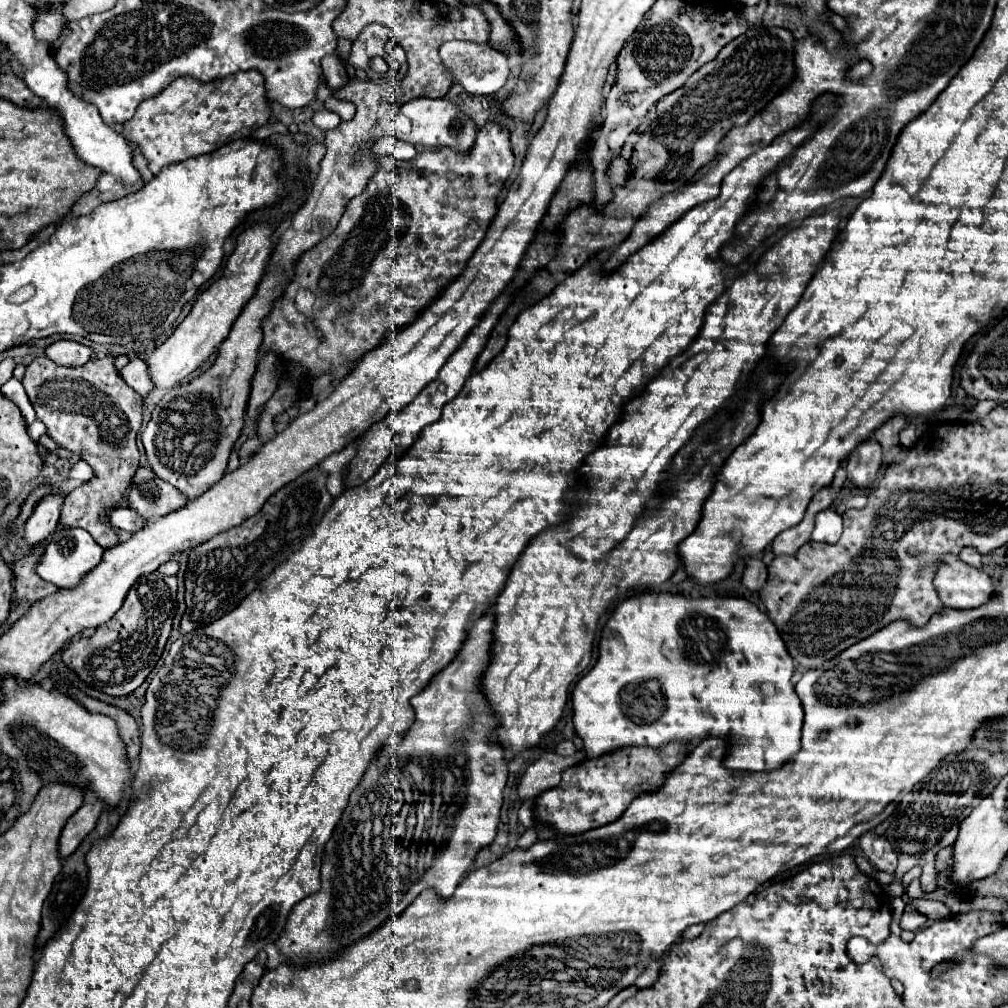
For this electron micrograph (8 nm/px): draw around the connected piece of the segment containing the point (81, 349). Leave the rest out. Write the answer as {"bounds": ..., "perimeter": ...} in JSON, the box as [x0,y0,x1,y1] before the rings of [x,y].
{"bounds":[45,339,93,367],"perimeter":[[[61,339],[61,341],[55,341],[51,343],[47,349],[45,349],[45,355],[59,363],[59,365],[67,365],[67,367],[77,367],[77,365],[83,365],[91,359],[93,351],[91,347],[87,345],[81,345],[77,341],[67,341],[67,339]]]}

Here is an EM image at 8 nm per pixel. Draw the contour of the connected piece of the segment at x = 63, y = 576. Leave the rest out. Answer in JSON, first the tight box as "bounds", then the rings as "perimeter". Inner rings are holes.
{"bounds":[37,529,103,589],"perimeter":[[[57,529],[51,535],[51,543],[47,543],[47,551],[37,565],[37,573],[41,579],[57,585],[57,587],[69,587],[75,589],[75,585],[81,583],[81,579],[93,571],[103,557],[103,547],[95,543],[95,539],[85,529]]]}

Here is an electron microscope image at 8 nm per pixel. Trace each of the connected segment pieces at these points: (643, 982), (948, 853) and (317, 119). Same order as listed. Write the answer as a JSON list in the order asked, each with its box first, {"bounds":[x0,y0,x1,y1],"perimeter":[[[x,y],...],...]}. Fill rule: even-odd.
[{"bounds":[635,959,663,987],"perimeter":[[[659,959],[657,961],[653,961],[651,963],[651,967],[647,967],[647,971],[635,981],[635,985],[637,987],[647,987],[647,985],[651,985],[651,983],[655,983],[655,979],[659,977],[659,967],[663,964],[663,959]]]},{"bounds":[936,849,953,872],"perimeter":[[[941,849],[936,855],[936,869],[938,872],[948,869],[953,863],[953,850]]]},{"bounds":[313,109,341,129],"perimeter":[[[321,109],[321,111],[317,111],[317,113],[313,115],[313,123],[315,123],[317,127],[321,127],[321,129],[333,129],[333,127],[337,127],[337,125],[341,123],[341,117],[339,117],[337,113],[333,113],[333,111]]]}]

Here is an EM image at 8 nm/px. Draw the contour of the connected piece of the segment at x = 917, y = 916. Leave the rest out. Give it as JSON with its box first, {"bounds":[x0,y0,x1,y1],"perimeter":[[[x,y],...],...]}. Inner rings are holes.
{"bounds":[901,903,927,931],"perimeter":[[[907,903],[905,913],[903,913],[903,917],[901,917],[901,927],[903,927],[903,929],[909,929],[909,931],[917,931],[917,929],[921,929],[925,923],[927,923],[927,917],[923,917],[921,913],[917,913],[917,911],[913,909],[913,905]]]}

